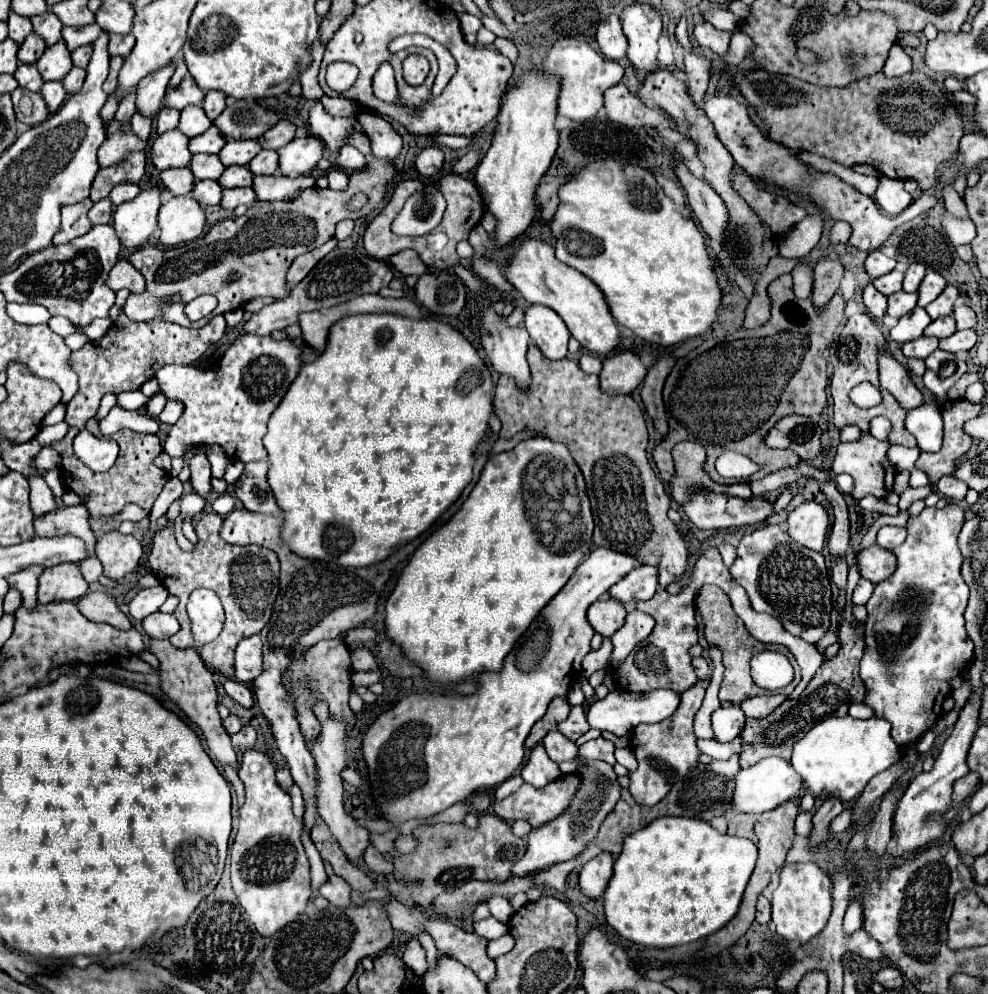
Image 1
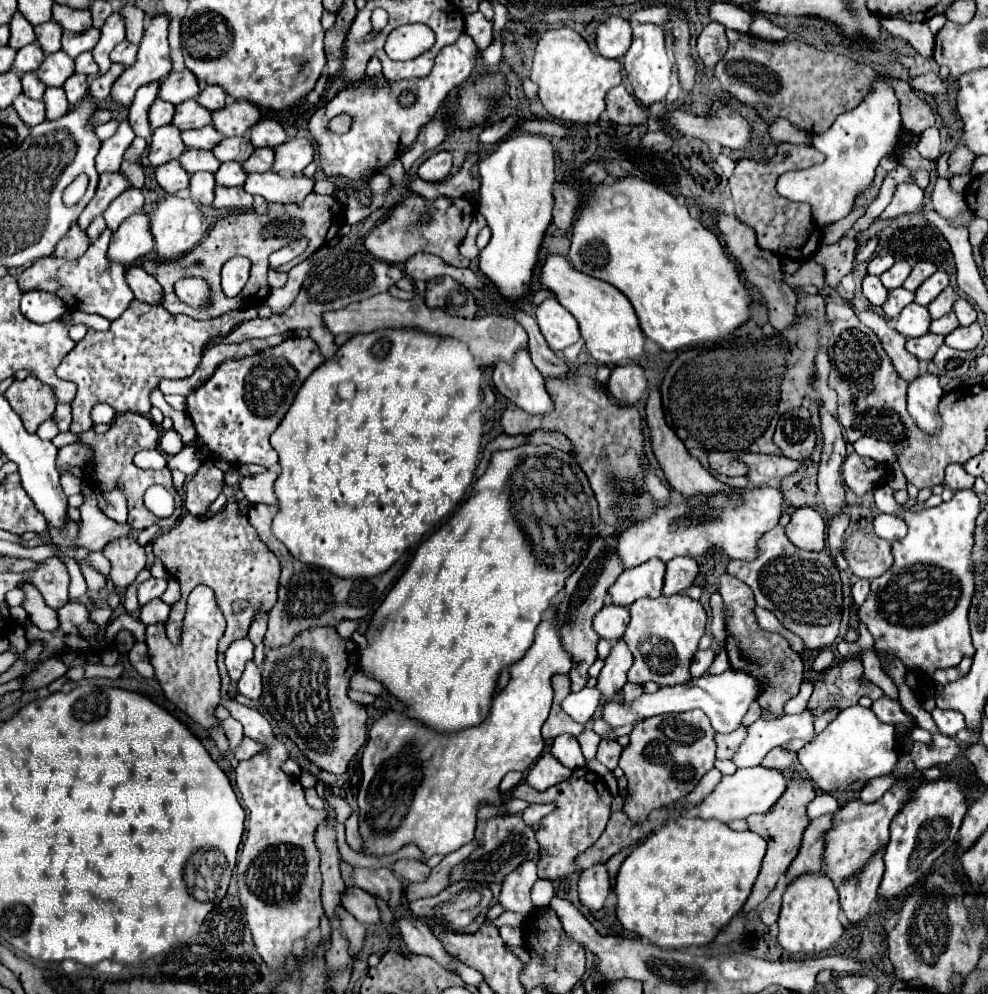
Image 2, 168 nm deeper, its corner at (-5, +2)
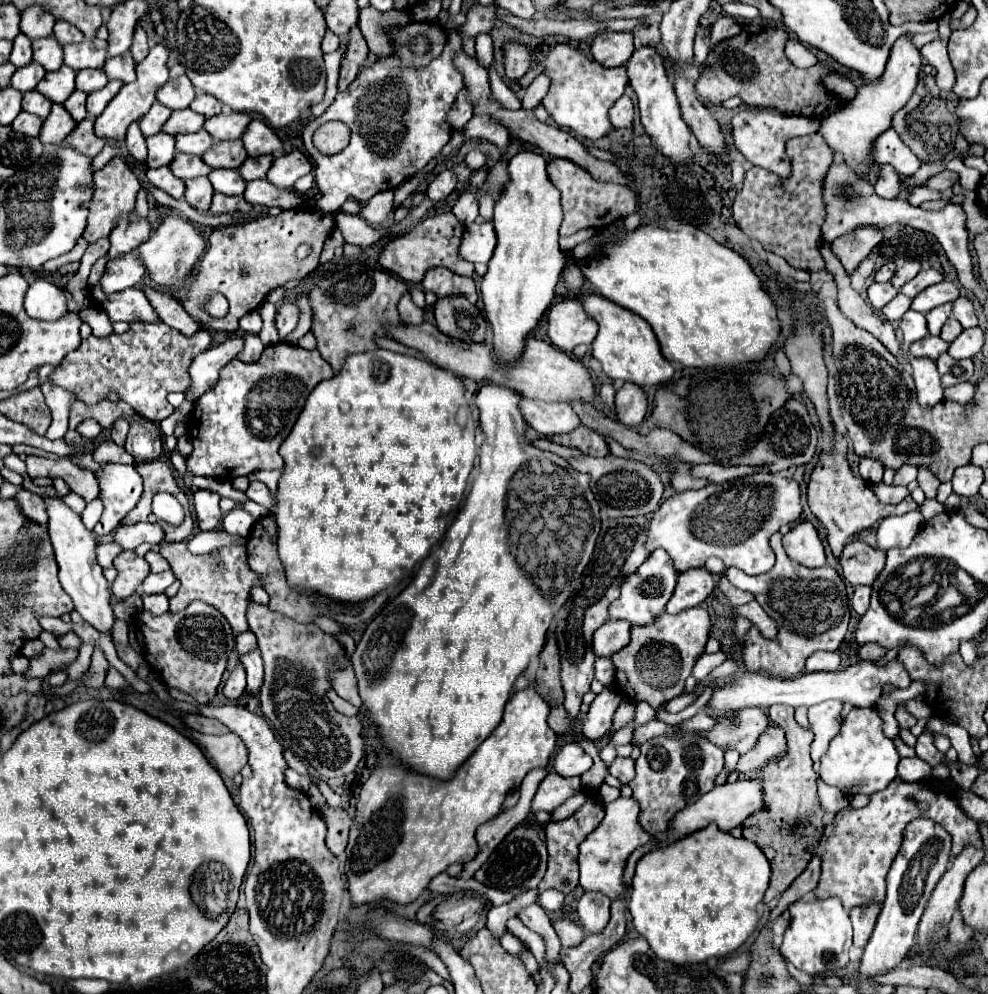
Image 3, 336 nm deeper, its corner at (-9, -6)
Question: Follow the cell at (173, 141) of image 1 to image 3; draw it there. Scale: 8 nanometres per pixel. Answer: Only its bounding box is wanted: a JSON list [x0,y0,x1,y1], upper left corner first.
[146,133,176,169]

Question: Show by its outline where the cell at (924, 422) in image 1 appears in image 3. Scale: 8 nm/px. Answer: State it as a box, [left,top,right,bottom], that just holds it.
[910,357,944,407]

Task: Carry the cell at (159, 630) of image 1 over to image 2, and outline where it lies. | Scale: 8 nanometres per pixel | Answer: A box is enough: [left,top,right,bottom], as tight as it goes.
[140,599,170,625]

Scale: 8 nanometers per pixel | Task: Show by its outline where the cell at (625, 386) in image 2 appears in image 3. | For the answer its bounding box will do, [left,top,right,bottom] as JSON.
[616,383,648,427]

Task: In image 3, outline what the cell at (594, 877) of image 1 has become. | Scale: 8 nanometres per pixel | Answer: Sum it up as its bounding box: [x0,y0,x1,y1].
[578,891,610,933]

